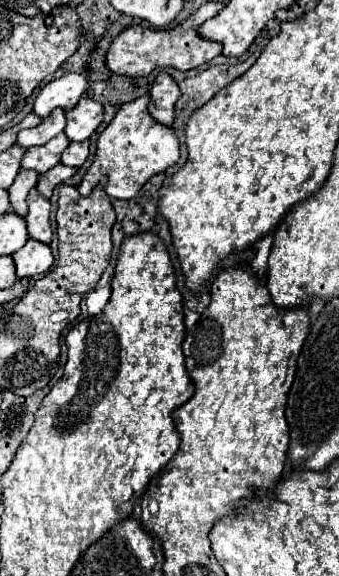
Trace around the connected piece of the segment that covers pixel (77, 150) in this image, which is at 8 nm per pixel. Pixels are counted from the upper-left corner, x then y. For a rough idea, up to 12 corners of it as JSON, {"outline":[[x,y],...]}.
{"outline":[[71,142],[61,164],[79,168],[89,156],[89,142]]}

